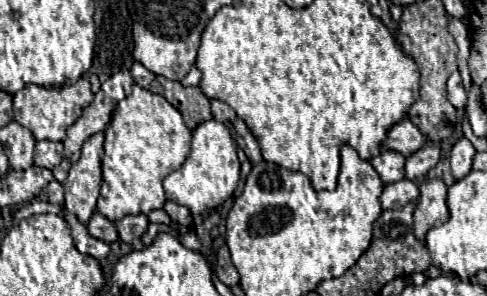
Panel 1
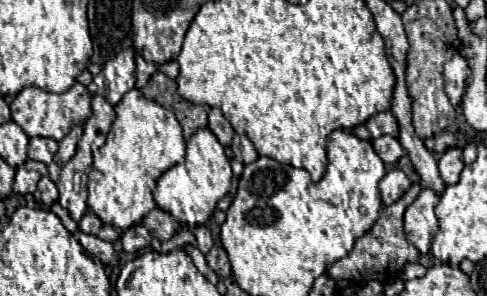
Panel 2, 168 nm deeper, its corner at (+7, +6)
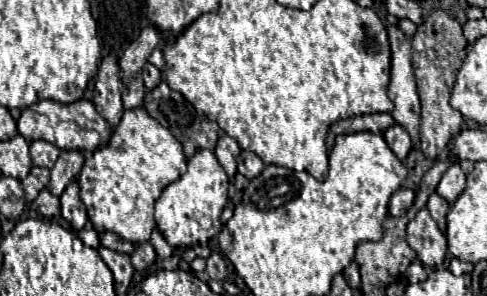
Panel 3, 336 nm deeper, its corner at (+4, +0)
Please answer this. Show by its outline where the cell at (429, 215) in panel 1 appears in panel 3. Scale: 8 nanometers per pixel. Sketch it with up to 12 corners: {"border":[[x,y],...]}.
{"border":[[424,207],[408,223],[422,265],[446,259],[446,237]]}

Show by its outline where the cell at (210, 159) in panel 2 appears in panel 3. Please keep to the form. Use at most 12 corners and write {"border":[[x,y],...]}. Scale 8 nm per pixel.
{"border":[[200,149],[156,199],[156,227],[174,247],[220,233],[228,175]]}

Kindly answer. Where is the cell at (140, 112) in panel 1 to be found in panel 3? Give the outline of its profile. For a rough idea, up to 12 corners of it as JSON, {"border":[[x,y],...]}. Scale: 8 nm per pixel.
{"border":[[144,107],[86,155],[96,231],[150,239],[154,201],[186,171],[180,141]]}

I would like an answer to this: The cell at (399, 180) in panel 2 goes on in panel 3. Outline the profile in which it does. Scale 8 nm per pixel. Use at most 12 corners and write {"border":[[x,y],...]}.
{"border":[[400,187],[390,197],[390,215],[404,215],[414,191]]}

